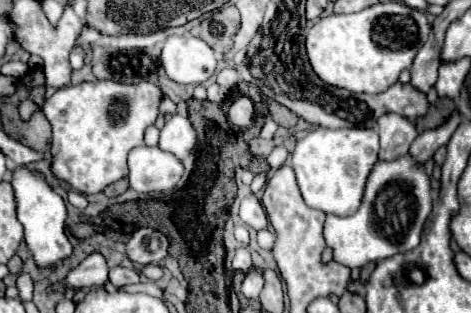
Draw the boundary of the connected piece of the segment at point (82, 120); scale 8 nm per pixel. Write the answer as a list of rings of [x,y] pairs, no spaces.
[[[97,79],[97,81],[83,81],[79,85],[61,87],[43,103],[43,113],[53,127],[53,143],[51,143],[51,173],[69,183],[71,189],[93,195],[101,193],[107,185],[127,177],[127,153],[133,147],[145,145],[143,135],[149,125],[155,123],[159,115],[159,105],[163,101],[163,91],[155,83],[119,83],[115,79]]]

